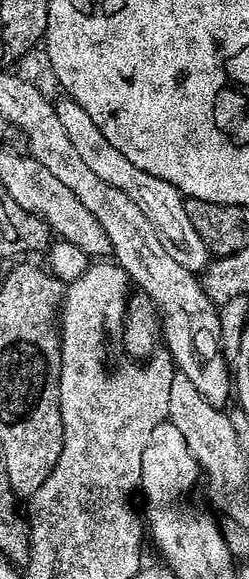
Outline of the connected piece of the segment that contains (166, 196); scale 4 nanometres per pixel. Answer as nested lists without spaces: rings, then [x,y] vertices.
[[[68,98],[58,99],[56,105],[63,127],[67,130],[71,143],[75,145],[75,151],[83,158],[83,163],[98,178],[103,178],[103,182],[111,182],[111,186],[123,190],[123,194],[127,194],[127,198],[131,198],[131,202],[135,202],[135,206],[139,206],[139,210],[147,214],[151,226],[155,226],[159,238],[163,241],[167,254],[171,254],[171,258],[175,258],[179,266],[187,266],[187,270],[195,274],[204,273],[211,263],[211,253],[207,246],[203,246],[203,238],[199,238],[195,226],[191,226],[191,218],[187,218],[186,197],[182,196],[179,190],[175,190],[175,186],[163,182],[163,178],[147,174],[139,166],[135,166],[135,162],[123,158],[123,154],[119,154],[119,150],[115,150],[115,146],[111,146],[111,142],[103,138],[103,130],[95,126],[83,106]]]

